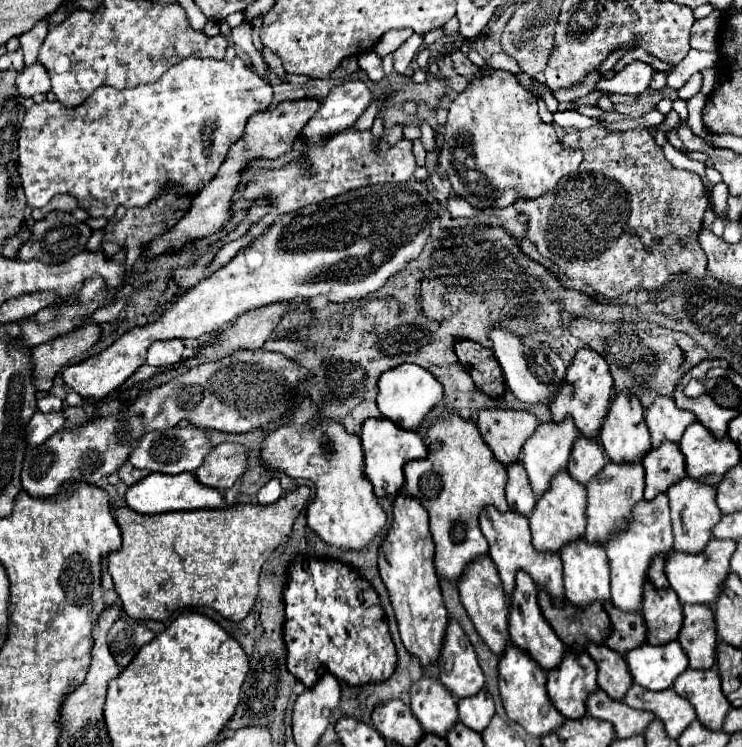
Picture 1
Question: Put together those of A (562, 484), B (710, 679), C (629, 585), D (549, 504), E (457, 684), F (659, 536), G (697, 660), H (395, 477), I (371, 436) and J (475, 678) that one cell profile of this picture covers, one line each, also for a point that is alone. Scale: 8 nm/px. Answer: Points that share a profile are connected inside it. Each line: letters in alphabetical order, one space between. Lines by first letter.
A D
B
C F
E J
G
H I

